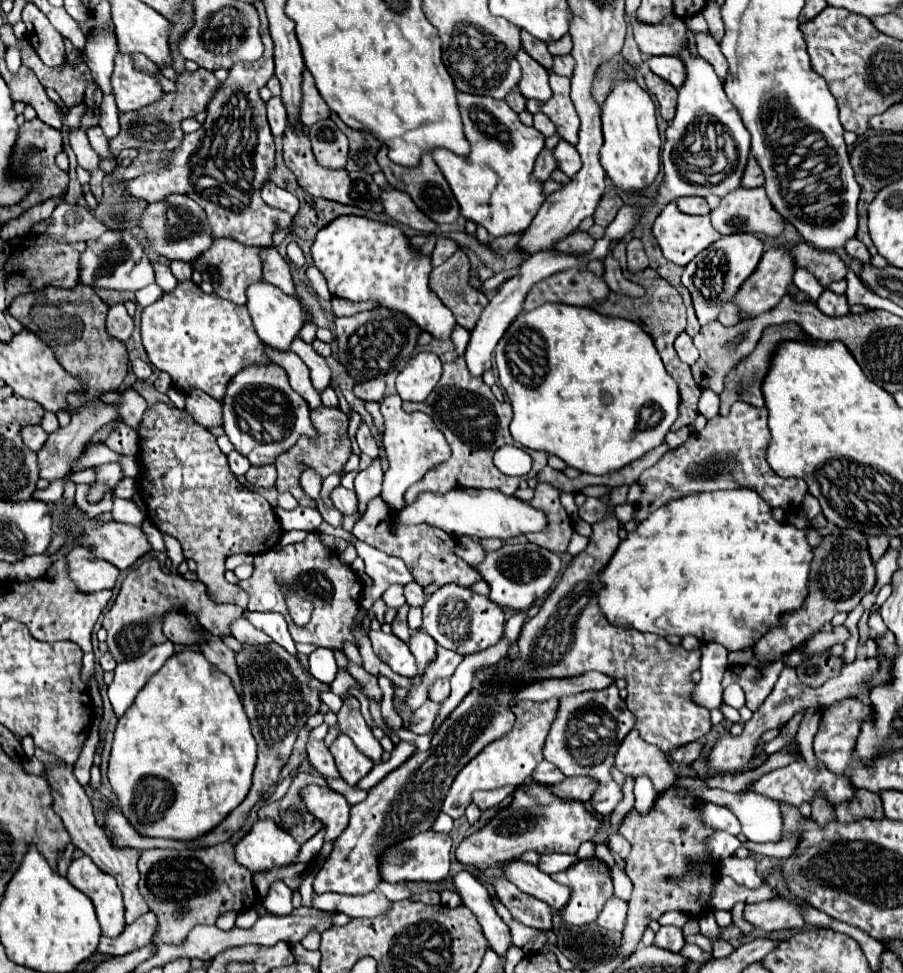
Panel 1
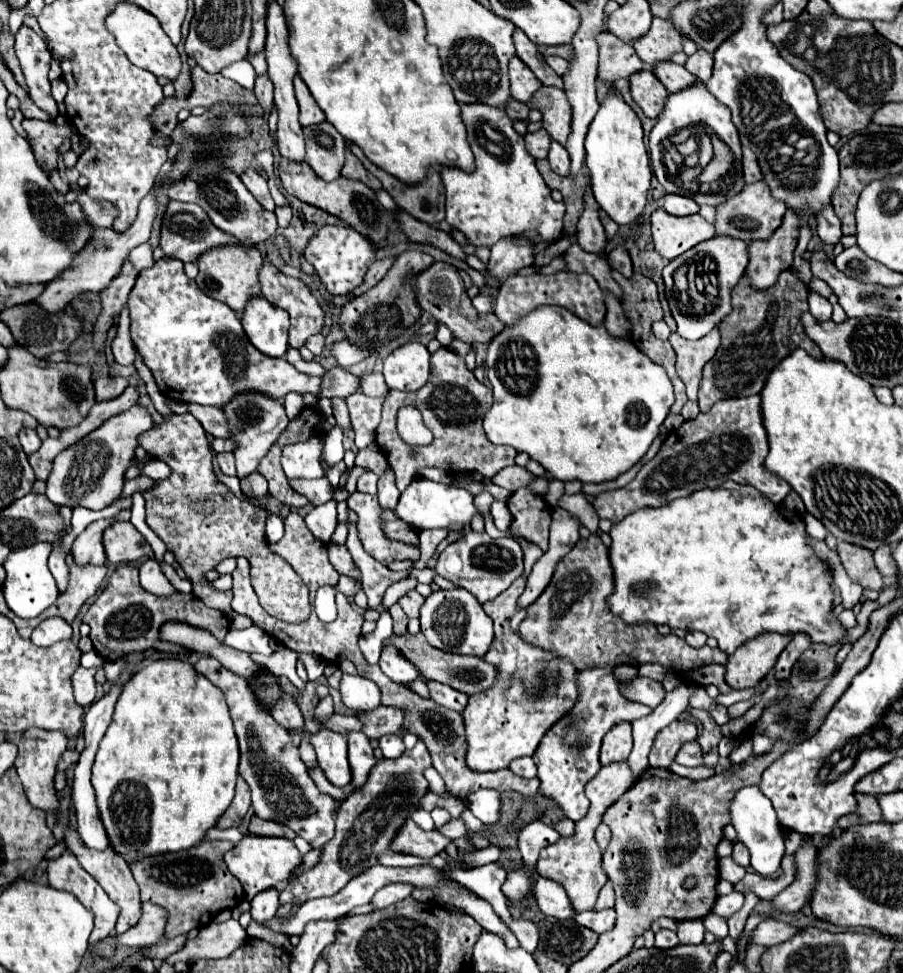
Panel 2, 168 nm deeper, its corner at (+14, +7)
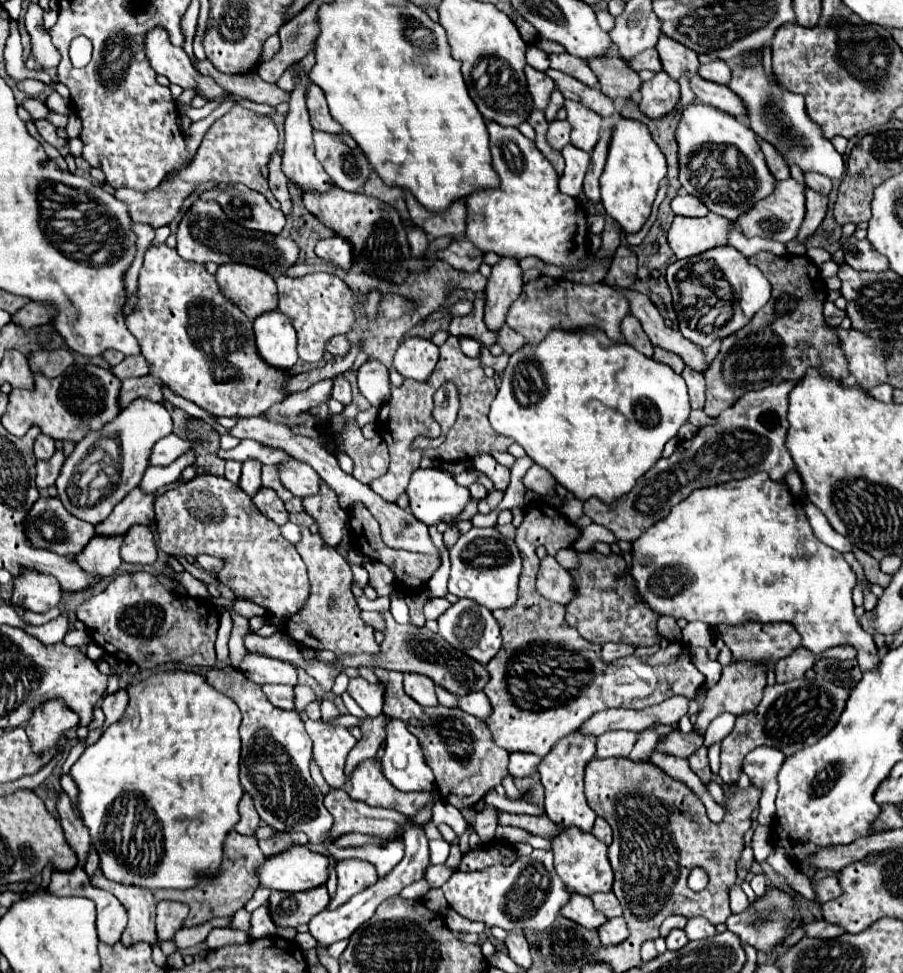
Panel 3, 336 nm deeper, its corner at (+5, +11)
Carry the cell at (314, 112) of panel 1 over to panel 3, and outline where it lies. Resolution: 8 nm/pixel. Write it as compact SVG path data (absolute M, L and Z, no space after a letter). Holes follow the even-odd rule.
M310 83L310 91L306 95L306 105L308 105L308 113L310 113L310 123L314 129L334 133L334 135L342 133L342 127L328 113L328 105L326 105L326 97L324 97L322 89L314 83Z

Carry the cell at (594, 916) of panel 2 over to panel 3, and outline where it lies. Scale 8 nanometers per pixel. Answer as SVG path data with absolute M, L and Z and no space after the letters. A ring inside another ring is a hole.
M614 917L614 919L608 919L600 929L598 929L598 935L600 935L600 941L602 945L618 945L622 941L626 941L626 937L630 935L628 933L628 927L626 927L626 921L624 917Z

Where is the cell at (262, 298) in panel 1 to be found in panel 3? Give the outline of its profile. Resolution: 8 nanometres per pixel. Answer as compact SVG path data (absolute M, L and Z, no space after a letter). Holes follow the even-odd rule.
M270 311L254 319L256 351L274 369L290 371L298 361L296 335L290 319L280 311Z

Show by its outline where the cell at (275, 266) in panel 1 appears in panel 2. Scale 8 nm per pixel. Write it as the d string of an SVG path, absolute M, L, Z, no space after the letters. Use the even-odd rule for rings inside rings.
M263 261L261 269L259 269L259 283L261 283L261 291L263 291L263 297L269 299L271 303L275 303L277 307L285 309L291 317L291 327L289 327L289 345L299 349L305 339L309 335L315 335L321 331L323 327L323 309L319 307L317 299L311 295L309 287L301 281L301 279L291 279L287 275L283 275L271 261Z

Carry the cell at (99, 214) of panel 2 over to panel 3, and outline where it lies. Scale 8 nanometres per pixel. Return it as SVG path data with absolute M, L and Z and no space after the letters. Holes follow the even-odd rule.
M234 105L224 117L216 119L212 127L206 131L200 147L196 149L194 161L168 177L164 185L158 185L152 191L136 191L136 189L118 189L116 197L122 199L130 207L130 217L134 223L148 223L154 229L168 225L176 213L180 211L184 199L196 191L200 183L216 181L216 183L242 183L258 193L262 193L274 209L280 209L280 203L268 189L268 161L272 151L278 145L278 131L270 117L262 117L256 111L250 111L242 105Z

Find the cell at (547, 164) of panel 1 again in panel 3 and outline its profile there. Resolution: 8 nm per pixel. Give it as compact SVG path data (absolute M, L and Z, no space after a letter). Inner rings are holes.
M554 121L550 123L550 129L548 129L548 143L554 147L554 149L562 149L564 145L570 143L570 131L572 131L572 125L568 121Z

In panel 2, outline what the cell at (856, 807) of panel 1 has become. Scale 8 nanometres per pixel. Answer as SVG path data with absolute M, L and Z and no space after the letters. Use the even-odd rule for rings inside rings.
M855 793L855 799L857 799L857 811L841 817L837 821L839 829L845 829L845 827L851 827L851 825L857 825L857 823L873 823L873 821L883 819L879 803L877 803L877 799L873 799L873 795Z

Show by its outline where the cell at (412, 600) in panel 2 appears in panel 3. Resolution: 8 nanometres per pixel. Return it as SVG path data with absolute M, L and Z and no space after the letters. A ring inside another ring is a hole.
M440 597L440 599L430 599L430 601L426 603L424 615L426 615L426 619L438 619L450 605L452 605L452 603L450 603L448 599L444 599L444 597Z

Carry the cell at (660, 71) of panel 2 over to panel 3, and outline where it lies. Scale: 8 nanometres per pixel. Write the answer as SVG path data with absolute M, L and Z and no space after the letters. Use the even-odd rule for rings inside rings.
M694 75L694 79L690 79L690 87L696 93L696 97L710 107L726 111L734 117L744 117L748 113L742 99L734 91L730 91L730 87L726 85L706 83L700 75Z

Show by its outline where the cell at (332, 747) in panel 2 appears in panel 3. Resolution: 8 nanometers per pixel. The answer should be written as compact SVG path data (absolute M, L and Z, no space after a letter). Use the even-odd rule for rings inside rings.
M304 721L306 731L314 743L314 761L320 767L322 777L334 789L342 789L342 767L346 763L346 755L356 745L356 739L348 731L348 727L330 725L324 721Z

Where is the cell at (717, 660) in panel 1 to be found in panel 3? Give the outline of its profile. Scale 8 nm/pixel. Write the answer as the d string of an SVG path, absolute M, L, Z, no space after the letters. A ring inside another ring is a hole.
M694 621L694 623L688 623L684 629L682 629L683 643L690 647L703 647L710 648L714 644L712 639L712 627L702 623L702 621Z

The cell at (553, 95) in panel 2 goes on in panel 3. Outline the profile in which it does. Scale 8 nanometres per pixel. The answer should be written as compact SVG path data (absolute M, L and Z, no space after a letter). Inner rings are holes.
M566 101L564 103L568 111L568 121L572 125L572 145L590 153L600 137L600 127L602 127L602 117L588 107L584 107L578 101Z

